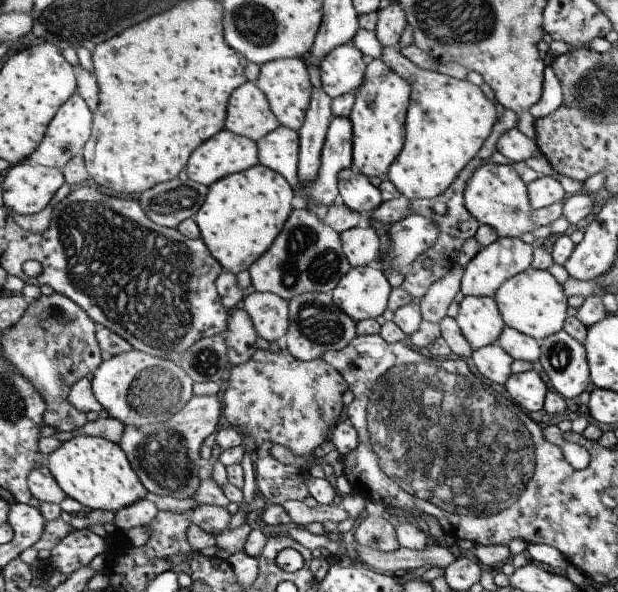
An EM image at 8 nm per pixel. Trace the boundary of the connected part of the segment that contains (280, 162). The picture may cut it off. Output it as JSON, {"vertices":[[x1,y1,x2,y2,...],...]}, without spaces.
{"vertices":[[281,125,273,133,257,142,261,165,282,174,293,187,294,210,308,206,305,196,300,196,299,166,301,164,301,136,296,130]]}

